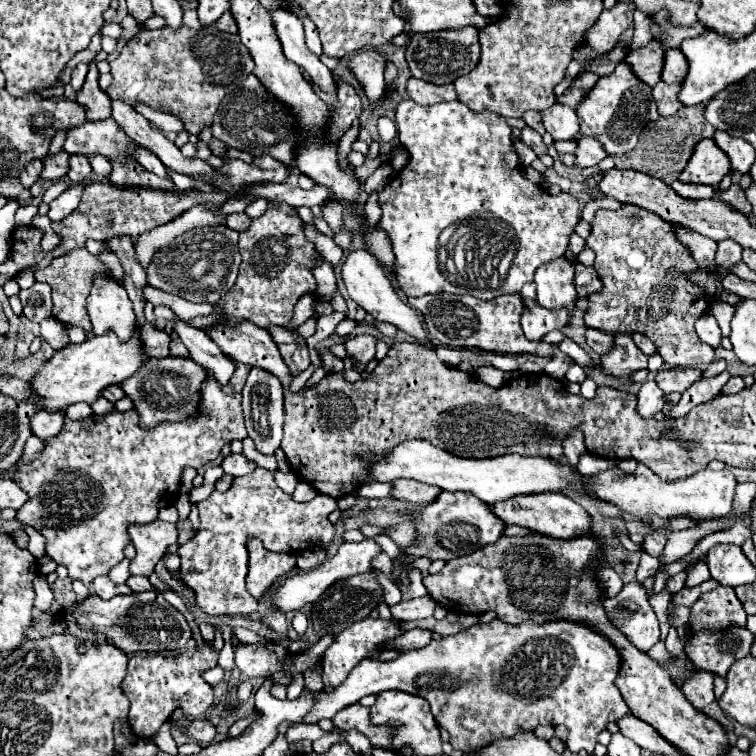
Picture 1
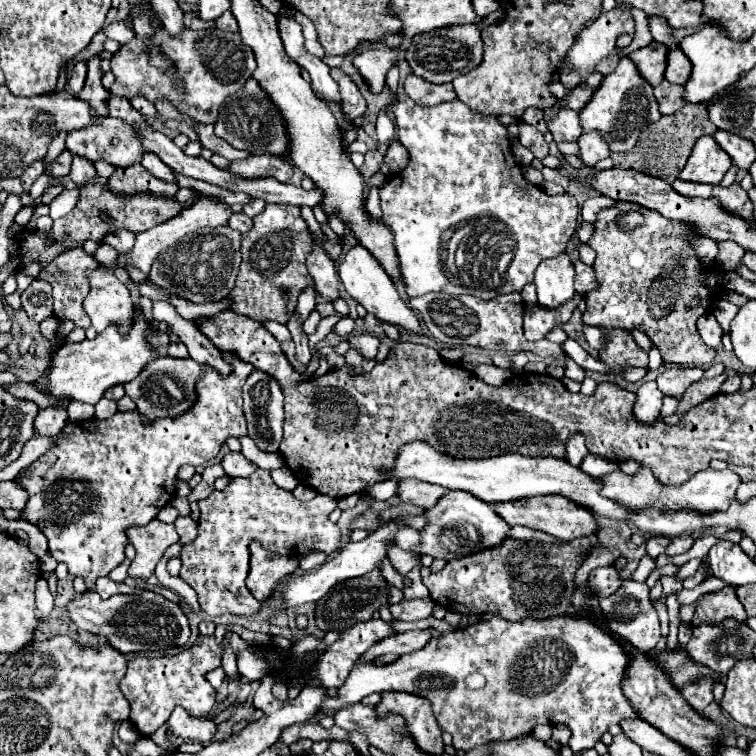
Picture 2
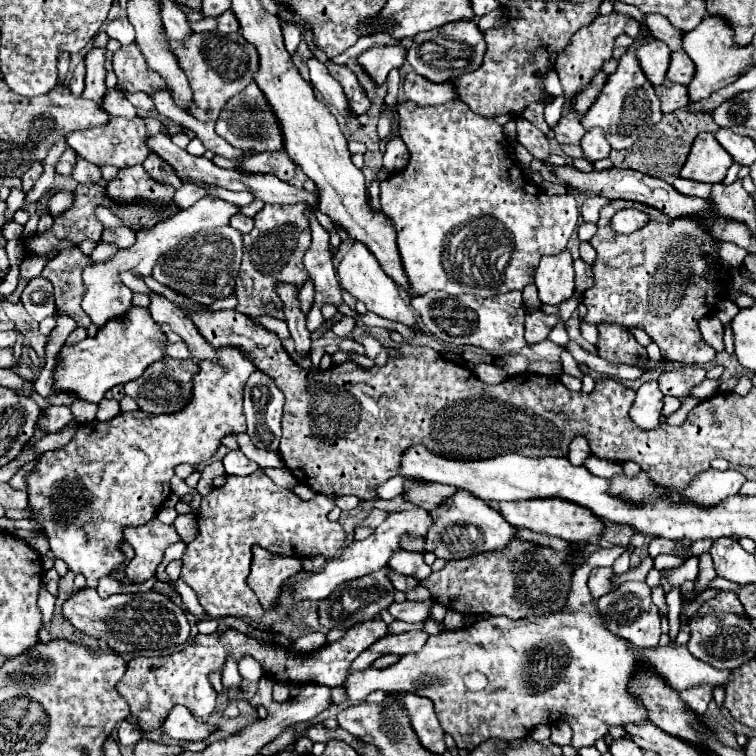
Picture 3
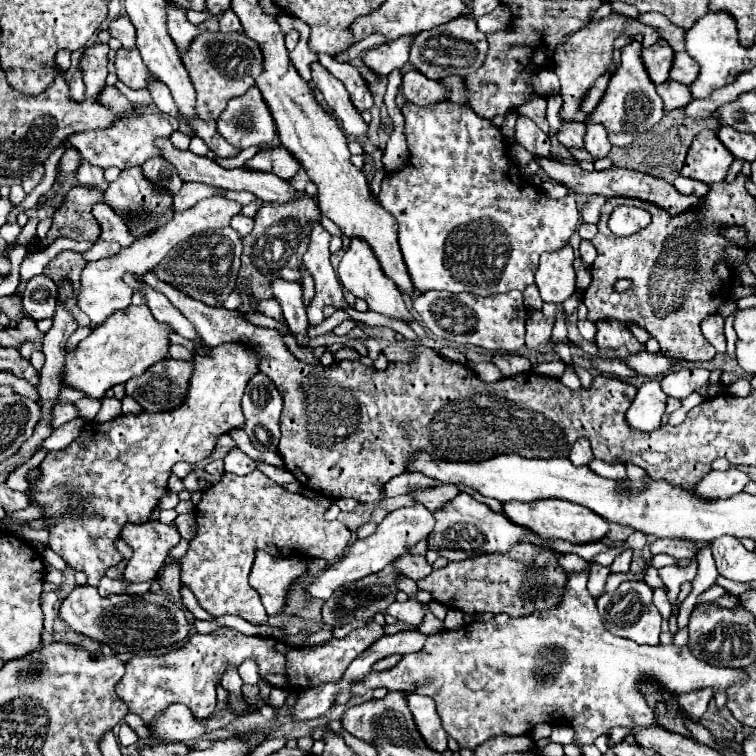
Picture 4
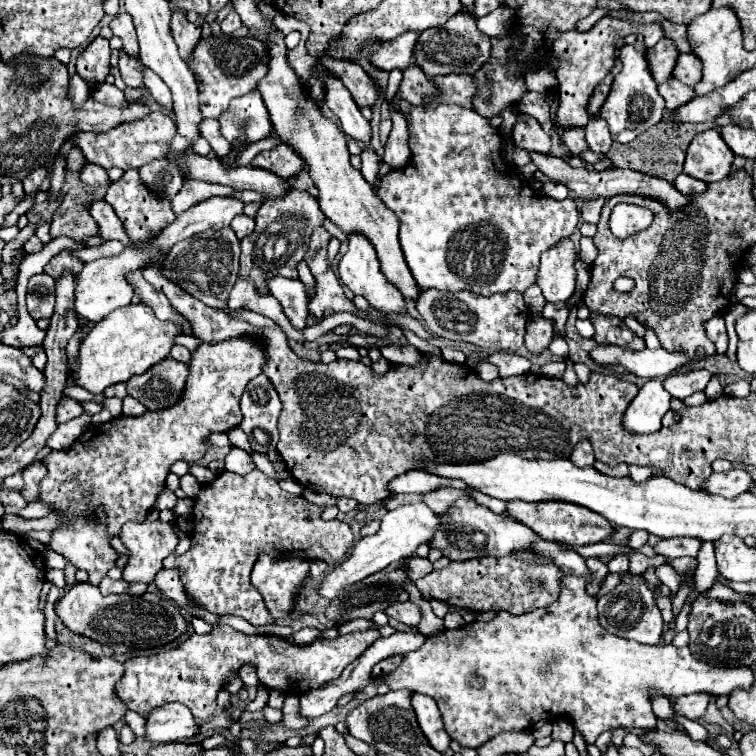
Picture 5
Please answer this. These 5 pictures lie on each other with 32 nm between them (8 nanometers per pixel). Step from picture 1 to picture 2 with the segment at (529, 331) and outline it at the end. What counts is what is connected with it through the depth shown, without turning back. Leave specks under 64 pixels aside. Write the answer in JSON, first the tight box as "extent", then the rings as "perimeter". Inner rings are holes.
{"extent":[524,294,580,342],"perimeter":[[[576,294],[568,304],[560,306],[556,310],[546,310],[546,308],[540,308],[538,304],[526,304],[526,308],[524,308],[524,336],[530,342],[542,340],[552,328],[562,326],[570,320],[578,302],[580,302],[580,294]]]}

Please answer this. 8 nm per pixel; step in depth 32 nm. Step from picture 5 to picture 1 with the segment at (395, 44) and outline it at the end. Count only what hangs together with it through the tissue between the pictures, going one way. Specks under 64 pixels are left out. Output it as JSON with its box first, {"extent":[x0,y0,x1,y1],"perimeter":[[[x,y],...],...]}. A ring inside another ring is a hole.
{"extent":[348,50,386,108],"perimeter":[[[362,50],[348,60],[348,68],[350,68],[354,80],[364,90],[364,94],[370,102],[370,108],[376,108],[376,104],[382,98],[384,88],[386,88],[384,62],[386,62],[386,56],[376,50]]]}

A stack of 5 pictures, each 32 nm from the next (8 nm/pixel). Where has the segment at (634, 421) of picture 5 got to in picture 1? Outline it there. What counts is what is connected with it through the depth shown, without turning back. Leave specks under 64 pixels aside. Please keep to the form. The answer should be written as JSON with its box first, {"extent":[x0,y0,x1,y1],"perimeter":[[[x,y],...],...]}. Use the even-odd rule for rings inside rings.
{"extent":[638,380,666,418],"perimeter":[[[648,380],[642,384],[640,394],[638,394],[638,414],[642,418],[652,418],[656,412],[664,408],[664,402],[666,402],[664,392],[660,392],[654,380]]]}

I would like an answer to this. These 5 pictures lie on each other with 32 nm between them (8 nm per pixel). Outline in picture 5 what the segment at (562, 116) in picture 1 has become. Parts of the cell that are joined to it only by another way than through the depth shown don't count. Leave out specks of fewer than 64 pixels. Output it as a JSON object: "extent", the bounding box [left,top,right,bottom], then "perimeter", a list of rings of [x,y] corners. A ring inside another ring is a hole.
{"extent":[560,128,588,154],"perimeter":[[[566,128],[566,130],[560,134],[560,140],[568,146],[568,150],[570,150],[572,154],[580,154],[580,152],[588,150],[586,140],[584,140],[584,128]]]}

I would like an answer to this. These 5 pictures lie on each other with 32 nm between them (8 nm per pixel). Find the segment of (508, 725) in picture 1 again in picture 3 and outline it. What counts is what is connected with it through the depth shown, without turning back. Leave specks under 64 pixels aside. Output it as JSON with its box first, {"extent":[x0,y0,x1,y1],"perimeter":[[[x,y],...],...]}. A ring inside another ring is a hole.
{"extent":[344,546,730,750],"perimeter":[[[620,546],[600,548],[572,576],[572,590],[568,594],[566,608],[556,614],[544,616],[530,616],[522,620],[510,620],[506,616],[492,616],[488,620],[478,620],[460,630],[444,630],[438,636],[430,636],[428,642],[420,652],[402,656],[396,664],[388,668],[366,668],[364,672],[354,672],[348,676],[344,690],[346,702],[354,704],[364,700],[370,692],[410,692],[418,696],[428,696],[434,702],[434,712],[444,732],[448,732],[456,748],[460,750],[474,750],[486,740],[516,740],[524,738],[532,732],[538,724],[550,722],[566,722],[570,724],[574,736],[572,746],[580,750],[582,746],[594,746],[598,738],[602,738],[610,726],[622,726],[626,722],[649,722],[648,714],[634,696],[626,692],[626,686],[638,666],[650,666],[656,670],[674,690],[682,692],[692,686],[710,684],[710,686],[724,686],[730,678],[730,672],[716,670],[710,664],[696,660],[686,646],[664,646],[664,648],[636,648],[624,638],[614,636],[604,628],[598,610],[592,602],[592,594],[586,586],[590,570],[602,564],[614,564],[614,560],[624,550]]]}

